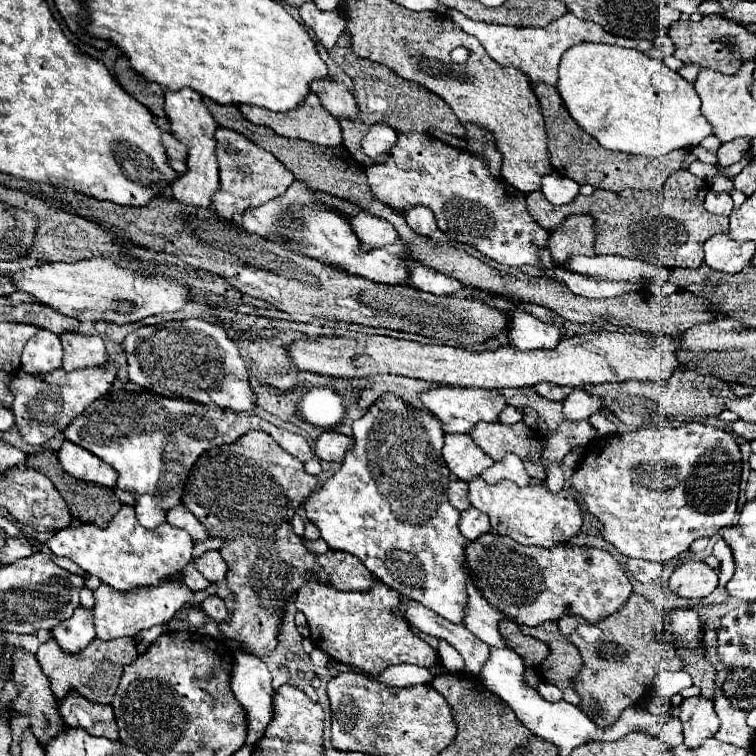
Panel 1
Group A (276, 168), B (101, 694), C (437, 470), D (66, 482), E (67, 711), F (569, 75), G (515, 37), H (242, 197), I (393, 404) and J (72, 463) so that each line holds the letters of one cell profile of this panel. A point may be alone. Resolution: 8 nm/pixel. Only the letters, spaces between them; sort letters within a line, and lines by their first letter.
A H
B
C I
D
E
F
G
J

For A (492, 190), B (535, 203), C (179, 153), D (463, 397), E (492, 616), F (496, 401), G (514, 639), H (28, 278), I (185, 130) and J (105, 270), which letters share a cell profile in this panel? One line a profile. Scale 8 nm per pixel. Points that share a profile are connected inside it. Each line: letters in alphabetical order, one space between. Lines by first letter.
A
B
C
D F
E
G
H J
I

